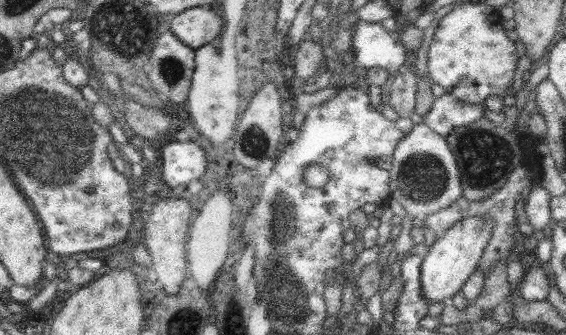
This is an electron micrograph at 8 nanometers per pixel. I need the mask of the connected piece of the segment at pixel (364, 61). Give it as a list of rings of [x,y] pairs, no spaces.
[[[358,20],[354,28],[353,48],[358,66],[365,70],[378,66],[390,72],[391,76],[401,71],[406,62],[406,48],[397,31],[386,32],[382,24]]]

